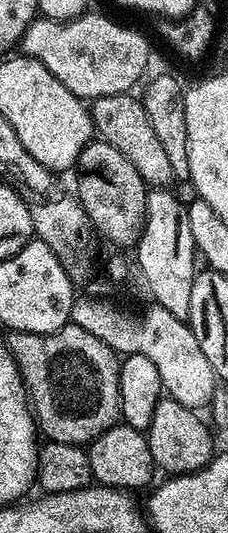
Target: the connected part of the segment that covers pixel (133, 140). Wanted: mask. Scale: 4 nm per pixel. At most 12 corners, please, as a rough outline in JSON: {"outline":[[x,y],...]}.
{"outline":[[138,96],[90,102],[91,124],[151,187],[176,180]]}

